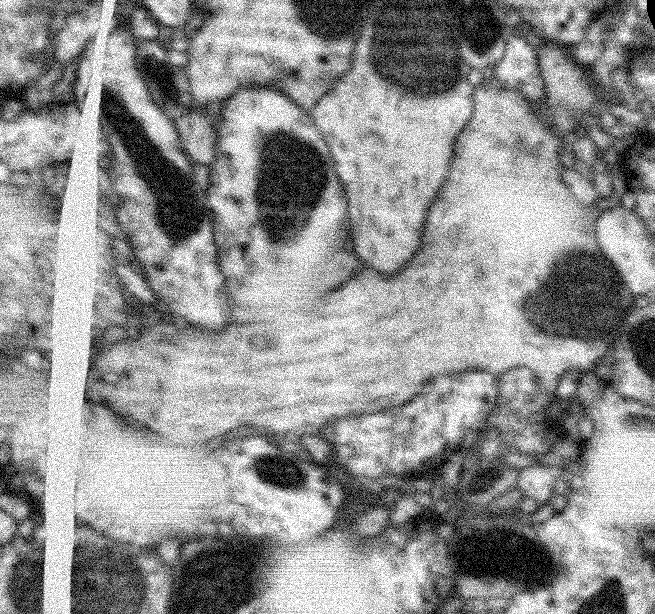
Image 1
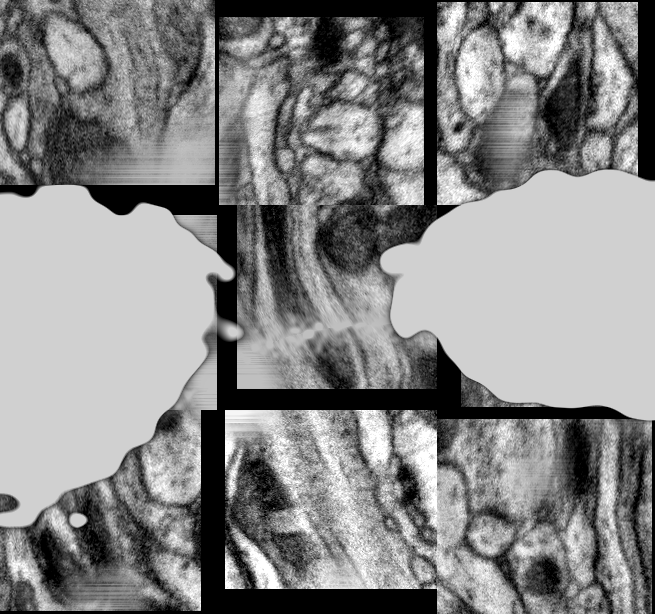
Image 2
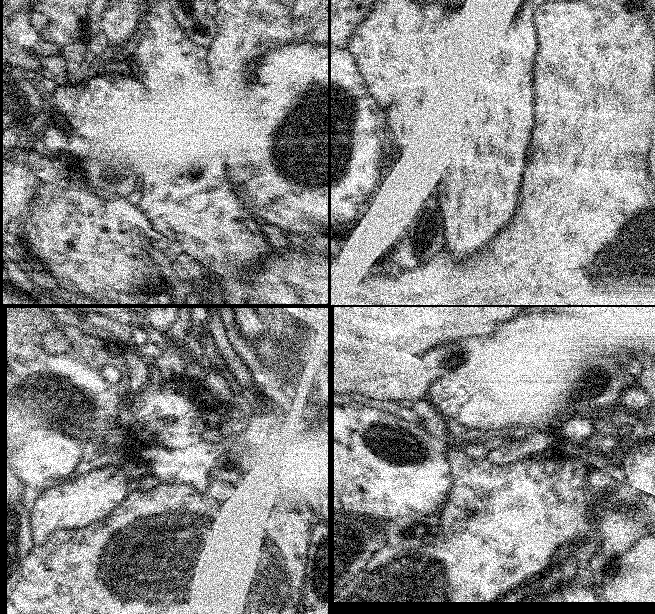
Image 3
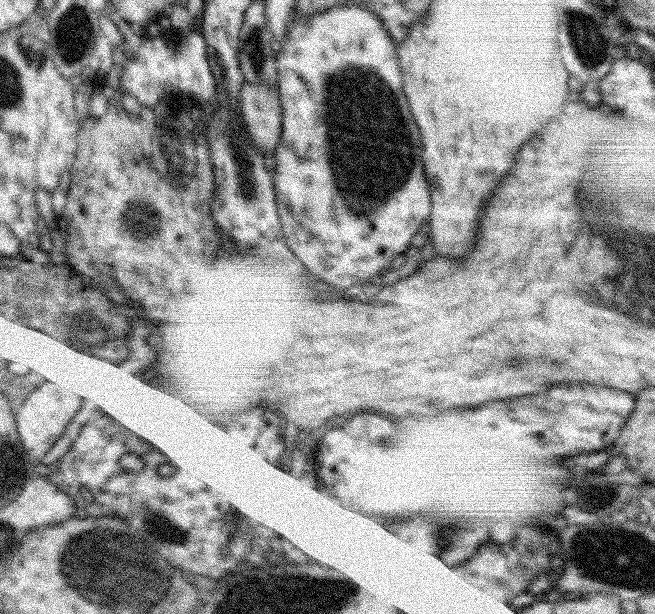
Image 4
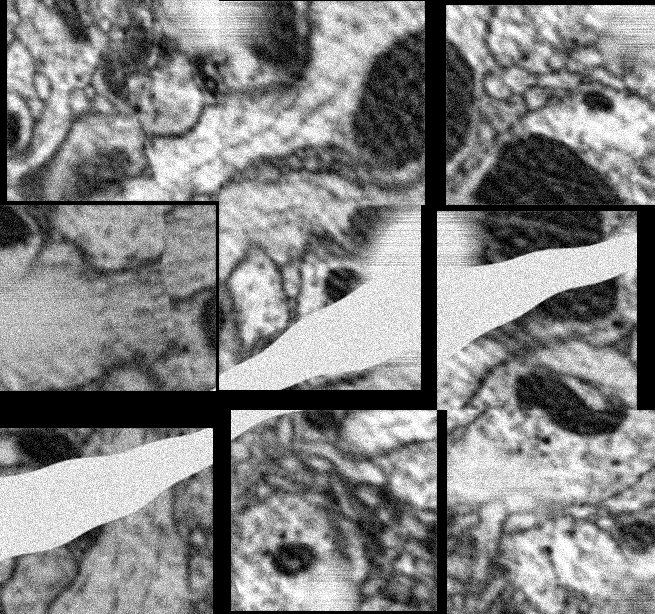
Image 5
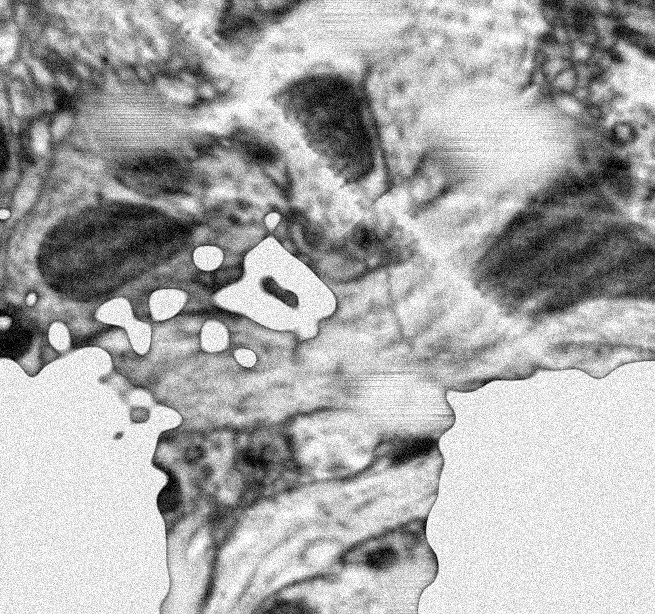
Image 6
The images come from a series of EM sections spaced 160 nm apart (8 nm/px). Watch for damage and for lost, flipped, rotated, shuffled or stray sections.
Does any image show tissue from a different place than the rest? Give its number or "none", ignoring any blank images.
2

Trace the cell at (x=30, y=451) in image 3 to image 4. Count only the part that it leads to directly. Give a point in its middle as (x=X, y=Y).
(x=45, y=414)

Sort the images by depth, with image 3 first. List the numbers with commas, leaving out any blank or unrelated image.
3, 1, 4, 6, 5

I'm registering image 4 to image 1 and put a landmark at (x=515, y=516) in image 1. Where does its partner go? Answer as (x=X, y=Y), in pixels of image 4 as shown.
(x=650, y=524)

